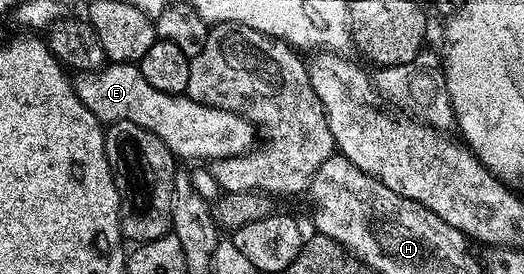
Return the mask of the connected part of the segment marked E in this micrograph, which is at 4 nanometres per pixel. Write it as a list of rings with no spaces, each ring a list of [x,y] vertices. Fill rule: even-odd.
[[[132,62],[106,64],[102,70],[91,74],[81,74],[75,85],[79,100],[103,124],[111,122],[130,122],[147,128],[167,144],[169,151],[178,159],[207,158],[214,160],[237,157],[248,153],[254,147],[257,130],[252,122],[238,114],[226,110],[201,106],[185,94],[168,94],[151,88],[143,80],[140,65]]]

